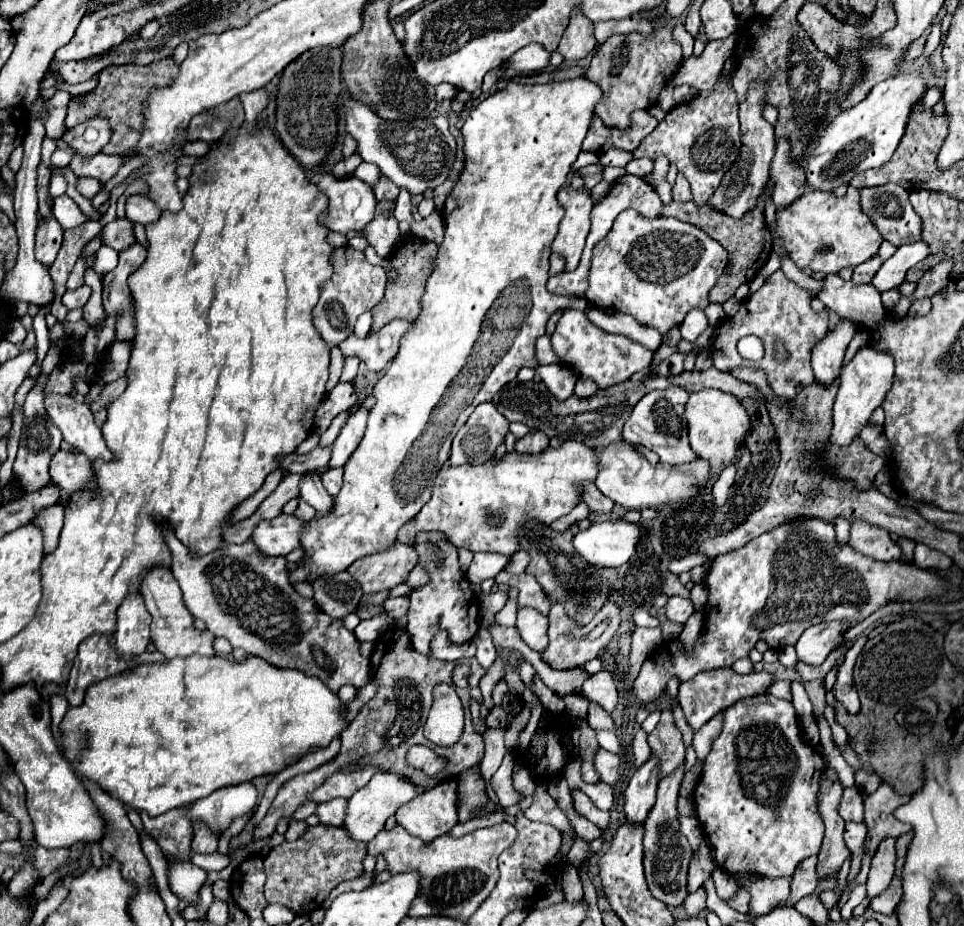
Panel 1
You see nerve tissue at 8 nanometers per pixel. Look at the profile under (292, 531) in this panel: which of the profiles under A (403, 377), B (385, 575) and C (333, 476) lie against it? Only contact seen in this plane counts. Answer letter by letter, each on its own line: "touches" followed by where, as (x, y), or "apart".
A: touches (300, 536)
B: apart
C: apart

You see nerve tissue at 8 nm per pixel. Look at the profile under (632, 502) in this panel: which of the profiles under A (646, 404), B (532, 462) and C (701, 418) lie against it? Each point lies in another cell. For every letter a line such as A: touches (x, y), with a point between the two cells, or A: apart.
A: touches (679, 464)
B: touches (597, 463)
C: touches (705, 459)

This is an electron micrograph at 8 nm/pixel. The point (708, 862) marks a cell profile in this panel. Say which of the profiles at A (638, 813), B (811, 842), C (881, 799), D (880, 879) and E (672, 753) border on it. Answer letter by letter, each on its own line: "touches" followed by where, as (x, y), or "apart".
A: apart
B: touches (713, 851)
C: apart
D: apart
E: apart

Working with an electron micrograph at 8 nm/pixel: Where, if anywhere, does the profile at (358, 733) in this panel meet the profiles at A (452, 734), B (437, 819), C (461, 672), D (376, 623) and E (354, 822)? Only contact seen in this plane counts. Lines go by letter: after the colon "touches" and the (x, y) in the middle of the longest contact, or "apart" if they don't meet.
A: touches (463, 724)
B: touches (439, 784)
C: touches (468, 677)
D: touches (384, 632)
E: touches (395, 773)

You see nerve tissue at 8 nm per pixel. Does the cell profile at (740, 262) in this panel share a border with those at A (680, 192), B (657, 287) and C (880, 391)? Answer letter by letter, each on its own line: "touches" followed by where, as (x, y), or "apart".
A: touches (681, 202)
B: touches (701, 231)
C: apart

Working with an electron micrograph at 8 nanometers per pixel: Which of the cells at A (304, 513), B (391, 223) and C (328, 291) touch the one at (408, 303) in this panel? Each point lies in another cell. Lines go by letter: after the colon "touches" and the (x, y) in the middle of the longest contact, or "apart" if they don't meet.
A: apart
B: touches (394, 247)
C: touches (382, 296)

